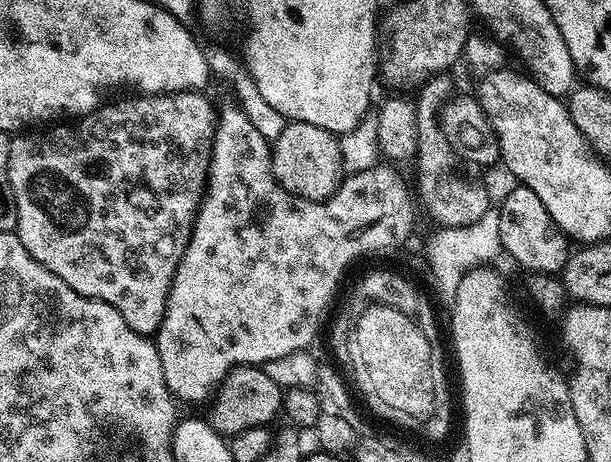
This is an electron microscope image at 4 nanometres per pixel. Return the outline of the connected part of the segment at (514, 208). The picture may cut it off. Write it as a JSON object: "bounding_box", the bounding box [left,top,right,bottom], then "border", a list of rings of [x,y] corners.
{"bounding_box":[498,184,569,275],"border":[[[516,184],[507,193],[503,206],[498,206],[499,244],[504,254],[508,253],[523,269],[532,269],[538,275],[562,274],[569,256],[569,238],[545,211],[545,203],[533,195],[528,185]]]}

